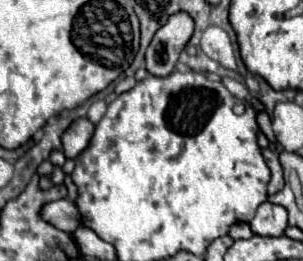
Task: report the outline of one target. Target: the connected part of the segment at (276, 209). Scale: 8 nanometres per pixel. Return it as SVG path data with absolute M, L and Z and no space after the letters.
M263 202L255 218L249 222L253 234L259 236L283 236L287 228L287 210L283 206L275 206L271 202Z

